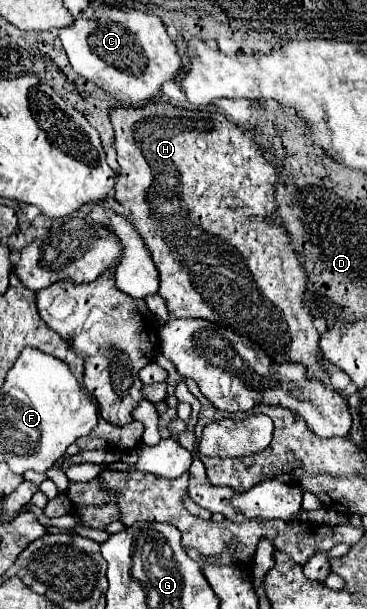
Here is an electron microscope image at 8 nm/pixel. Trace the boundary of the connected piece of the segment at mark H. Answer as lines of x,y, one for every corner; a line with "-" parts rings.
148,102
146,106
140,108
112,108
110,110
114,134
116,134
116,152
118,152
118,164
120,172
116,176
116,186
114,186
114,196
116,200
130,212
132,226
136,232
142,236
144,244
148,246
154,264
160,272
160,290
158,294
166,300
170,316
174,318
204,318
210,322
216,322
224,328
230,328
232,332
238,332
254,344
258,344
276,364
286,364
286,362
296,362
306,366
306,376
314,380
330,380
330,374
322,368
324,356
320,354
318,348
318,330
314,328
314,316
310,316
304,300
306,300
306,288
308,288
308,276
306,268
302,268
302,260
298,260
298,254
294,252
290,232
284,228
280,218
274,218
276,214
276,184
280,180
280,168
270,162
264,156
262,146
256,142
256,132
254,130
242,130
234,122
230,122
224,114
220,112
208,112
208,110
192,110
192,108
176,108
166,102

